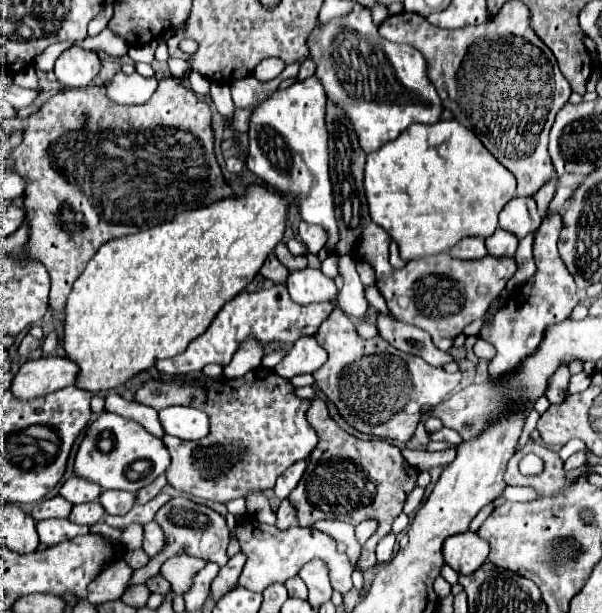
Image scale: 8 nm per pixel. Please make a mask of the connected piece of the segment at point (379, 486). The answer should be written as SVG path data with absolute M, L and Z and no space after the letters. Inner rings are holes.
M321 399L311 401L311 407L307 409L307 421L315 429L319 443L309 455L307 469L299 481L299 487L295 487L295 491L289 495L289 501L297 511L299 525L315 523L325 517L333 517L335 521L345 521L351 525L359 525L365 519L379 519L379 529L362 546L358 562L362 572L373 569L377 563L375 547L391 531L393 521L401 515L407 495L417 485L419 471L403 459L399 447L381 439L361 441L345 433L329 417L327 405ZM321 507L335 507L335 515L331 509L325 511Z

